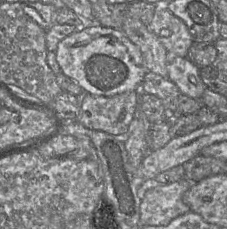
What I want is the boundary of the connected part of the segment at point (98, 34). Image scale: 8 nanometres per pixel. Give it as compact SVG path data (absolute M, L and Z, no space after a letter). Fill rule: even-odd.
M92 23L62 39L55 51L61 72L94 96L138 91L148 71L139 48L121 31Z

